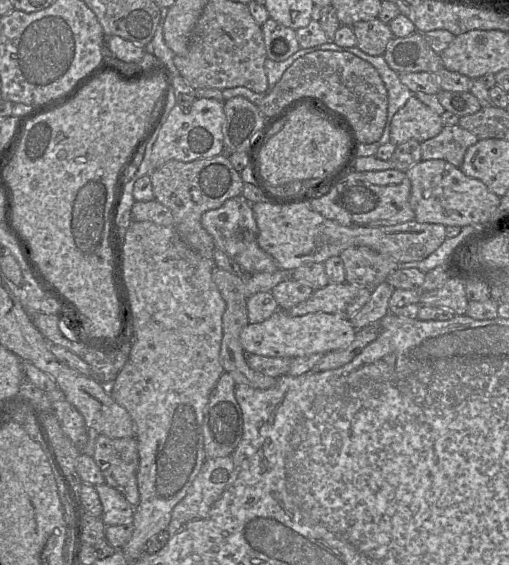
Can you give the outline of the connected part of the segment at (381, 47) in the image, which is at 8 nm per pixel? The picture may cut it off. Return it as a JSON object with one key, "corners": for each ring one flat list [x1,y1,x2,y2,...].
{"corners":[[377,18,352,26,357,39,356,47,371,56,383,56,393,34,387,24]]}

